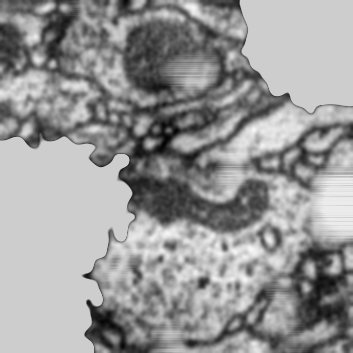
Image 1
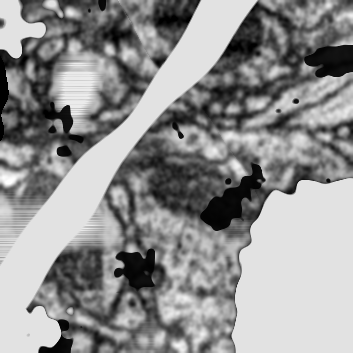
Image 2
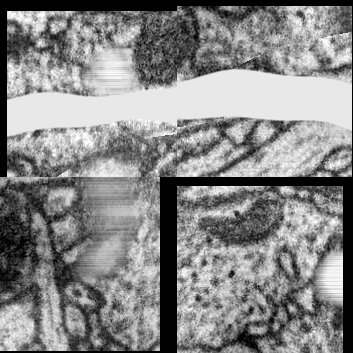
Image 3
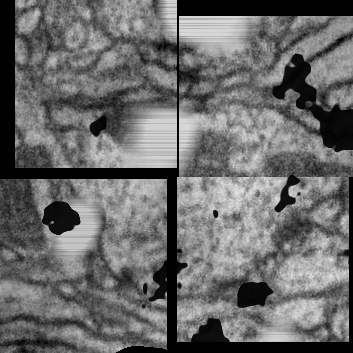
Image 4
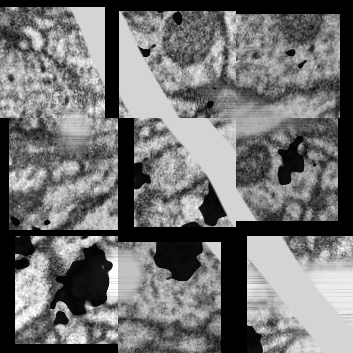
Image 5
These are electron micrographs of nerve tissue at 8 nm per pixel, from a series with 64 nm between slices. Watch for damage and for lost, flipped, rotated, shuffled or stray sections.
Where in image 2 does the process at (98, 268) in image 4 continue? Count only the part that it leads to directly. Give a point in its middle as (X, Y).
(159, 342)

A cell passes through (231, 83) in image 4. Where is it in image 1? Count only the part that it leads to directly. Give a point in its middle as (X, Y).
(191, 120)

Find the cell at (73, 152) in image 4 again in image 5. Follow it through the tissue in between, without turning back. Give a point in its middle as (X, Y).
(60, 167)

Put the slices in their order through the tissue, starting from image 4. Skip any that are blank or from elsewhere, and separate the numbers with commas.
4, 2, 1, 3, 5

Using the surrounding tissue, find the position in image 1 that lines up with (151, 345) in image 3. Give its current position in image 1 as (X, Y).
(145, 332)

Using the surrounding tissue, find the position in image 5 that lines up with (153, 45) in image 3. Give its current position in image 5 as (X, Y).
(178, 30)

